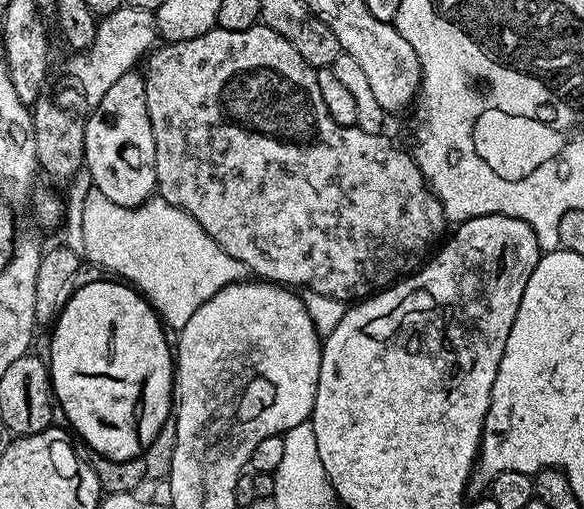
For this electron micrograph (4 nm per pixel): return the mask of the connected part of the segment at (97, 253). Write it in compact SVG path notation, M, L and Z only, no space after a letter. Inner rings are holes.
M89 191L81 205L81 245L83 253L85 248L86 258L89 256L99 268L110 269L114 278L132 285L173 331L180 331L187 319L191 319L191 315L195 315L195 311L199 311L199 307L203 307L203 303L207 303L215 291L247 277L245 265L239 263L239 259L227 255L227 251L223 251L223 247L219 247L219 243L215 243L215 239L211 239L211 235L207 235L207 231L195 223L195 219L191 219L191 215L187 215L187 211L164 201L160 195L154 195L142 205L128 209L113 203L107 199L107 195Z

